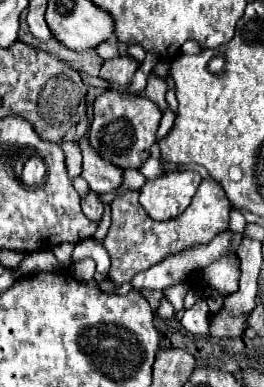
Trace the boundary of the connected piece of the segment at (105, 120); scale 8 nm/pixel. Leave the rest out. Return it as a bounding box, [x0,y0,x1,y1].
[89,92,161,168]

